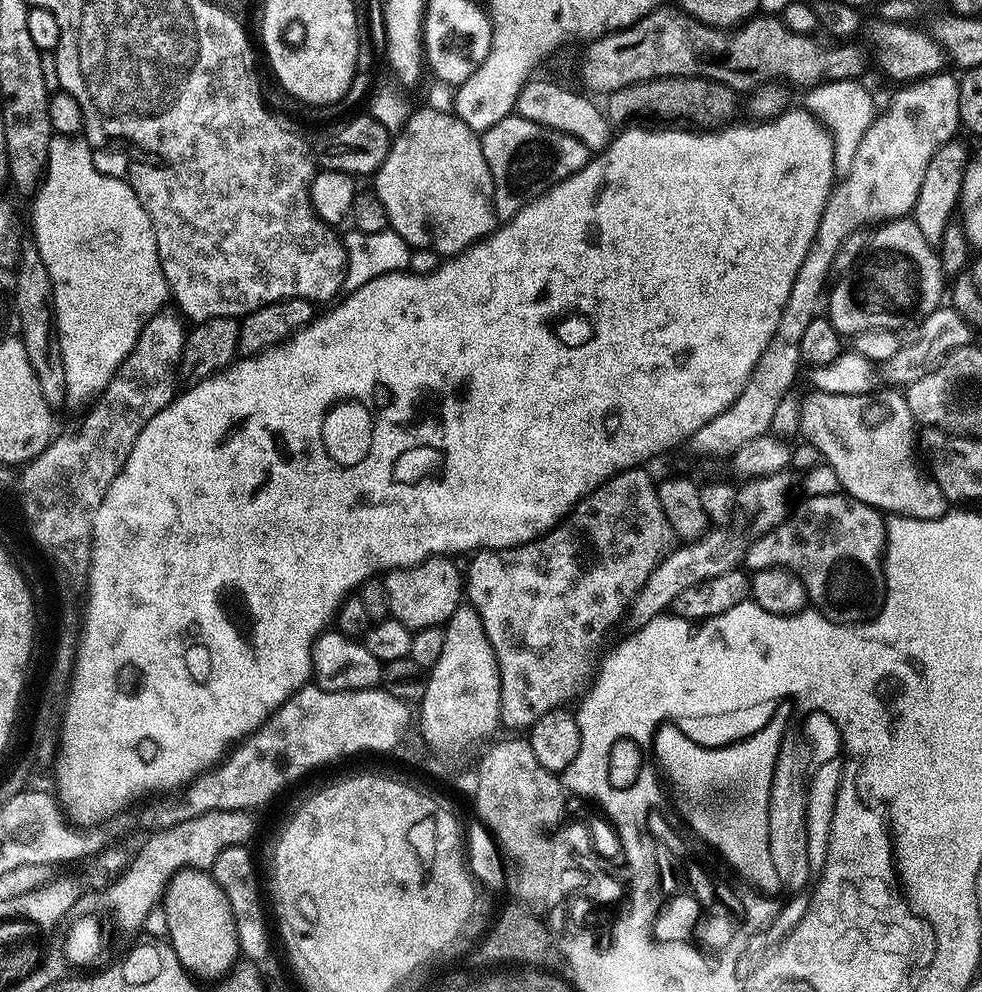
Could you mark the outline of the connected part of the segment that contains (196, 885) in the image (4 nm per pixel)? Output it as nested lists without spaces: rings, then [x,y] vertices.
[[[192,867],[176,870],[163,890],[163,906],[164,924],[168,927],[168,940],[176,951],[175,959],[189,973],[220,976],[232,970],[241,955],[240,943],[228,899],[211,871]]]

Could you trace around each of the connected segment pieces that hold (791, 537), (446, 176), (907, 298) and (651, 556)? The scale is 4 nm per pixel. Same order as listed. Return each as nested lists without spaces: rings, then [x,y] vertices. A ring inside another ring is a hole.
[[[843,491],[824,495],[809,495],[800,505],[793,507],[788,517],[778,526],[761,532],[742,553],[745,569],[757,572],[763,568],[790,568],[799,574],[808,591],[809,601],[825,614],[840,614],[856,608],[872,588],[872,567],[882,560],[885,521],[881,513],[845,494]]]
[[[420,108],[416,113],[413,111],[407,117],[403,128],[395,133],[386,158],[382,162],[382,166],[374,173],[375,180],[376,185],[374,185],[374,191],[377,198],[382,202],[382,206],[386,206],[386,214],[388,215],[390,228],[397,232],[413,249],[429,248],[441,258],[451,258],[460,252],[465,252],[471,244],[484,239],[485,236],[490,235],[497,227],[498,221],[496,211],[494,210],[494,202],[496,201],[494,198],[494,182],[490,174],[490,166],[486,166],[486,154],[482,154],[480,136],[470,126],[466,126],[466,122],[459,120],[451,111],[443,112],[440,108]]]
[[[897,218],[881,223],[877,228],[880,229],[866,240],[852,267],[839,277],[840,281],[836,285],[831,285],[826,296],[828,321],[844,338],[855,338],[866,330],[904,330],[909,326],[919,325],[935,308],[941,307],[943,300],[940,299],[943,296],[945,299],[946,296],[946,273],[940,265],[937,249],[930,242],[926,242],[922,230],[918,230],[915,219]]]
[[[637,466],[628,468],[625,472],[617,474],[617,476],[611,476],[609,480],[599,484],[591,494],[581,498],[572,507],[572,511],[555,528],[551,528],[543,536],[538,536],[535,540],[519,544],[513,548],[479,549],[471,557],[473,560],[469,562],[468,568],[466,564],[466,571],[463,573],[466,600],[478,614],[478,618],[482,620],[482,626],[486,630],[486,638],[490,638],[490,646],[494,650],[498,662],[498,670],[500,671],[500,722],[505,729],[508,727],[527,730],[532,727],[535,720],[542,718],[542,714],[546,714],[555,708],[571,705],[571,700],[576,702],[583,697],[584,693],[592,687],[592,681],[596,678],[602,659],[600,647],[603,646],[608,631],[623,616],[625,619],[629,615],[632,601],[646,586],[646,580],[650,578],[650,574],[664,561],[664,557],[672,551],[677,535],[670,526],[666,514],[662,514],[662,502],[658,502],[658,494],[656,493],[658,484],[655,479],[652,481],[652,476],[647,472],[648,470],[647,467]]]

